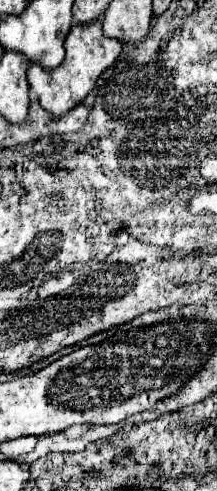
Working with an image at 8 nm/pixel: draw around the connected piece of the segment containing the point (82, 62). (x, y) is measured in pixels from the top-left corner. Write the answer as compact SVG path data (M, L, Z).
M90 22L90 26L74 24L64 42L64 48L66 48L66 58L58 68L48 72L42 70L40 66L28 68L30 88L40 98L40 106L54 116L62 116L72 108L76 108L96 88L96 80L100 78L100 74L106 68L110 68L122 52L122 44L118 40L106 38L102 34L102 22Z

